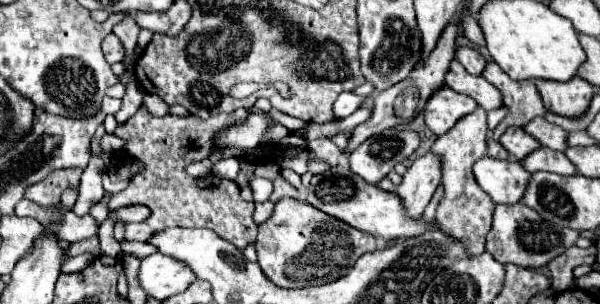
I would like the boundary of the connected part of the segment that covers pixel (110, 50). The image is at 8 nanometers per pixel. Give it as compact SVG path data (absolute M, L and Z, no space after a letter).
M109 34L103 40L103 54L105 54L105 60L109 64L115 64L115 62L123 60L123 44L115 34Z

